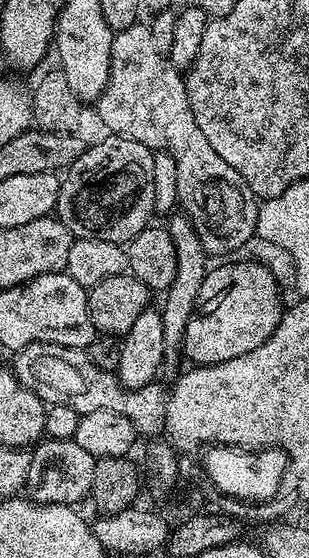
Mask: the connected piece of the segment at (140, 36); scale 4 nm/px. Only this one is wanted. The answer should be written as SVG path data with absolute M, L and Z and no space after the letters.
M147 25L131 26L113 37L108 86L97 99L96 108L101 124L109 126L113 135L133 138L153 152L170 152L175 158L176 201L208 256L235 255L235 250L254 238L260 211L256 195L244 185L238 172L210 148L210 140L202 136L202 128L198 128L192 115L181 71L158 52Z

